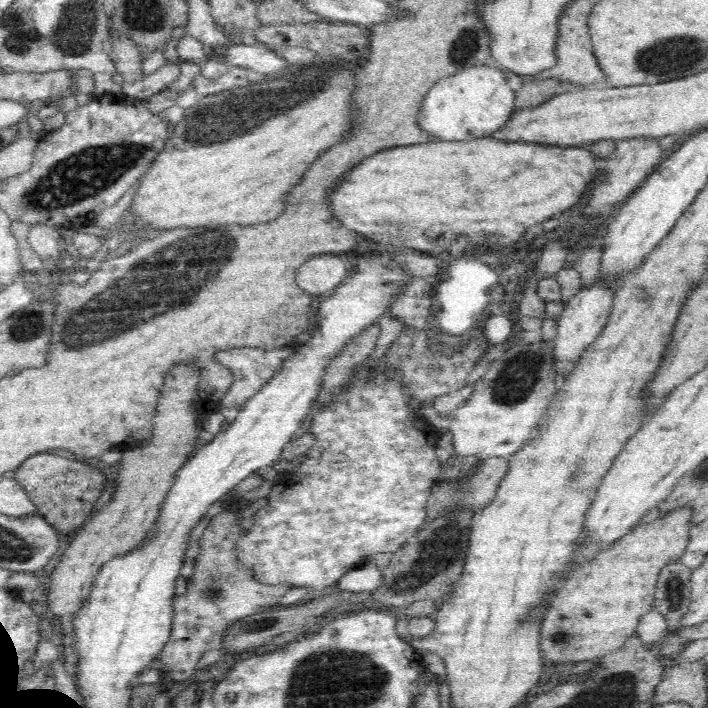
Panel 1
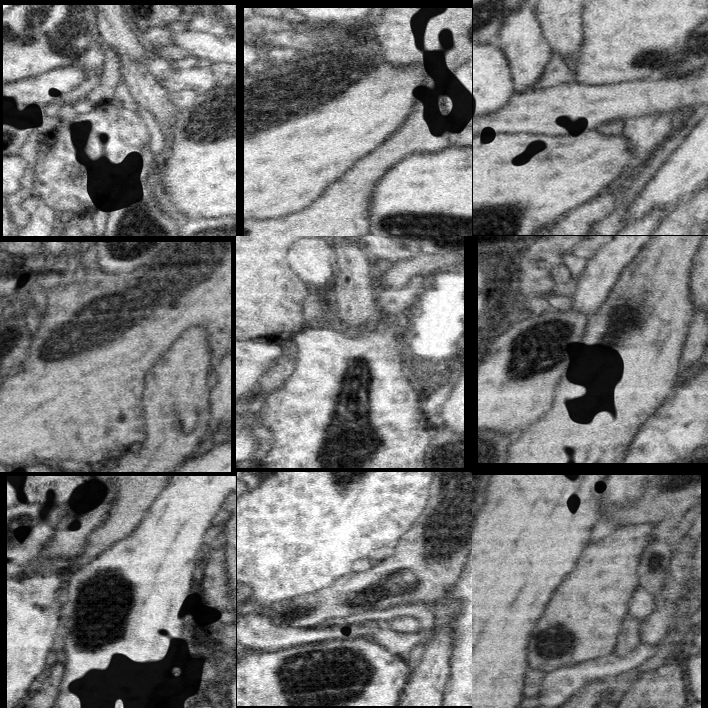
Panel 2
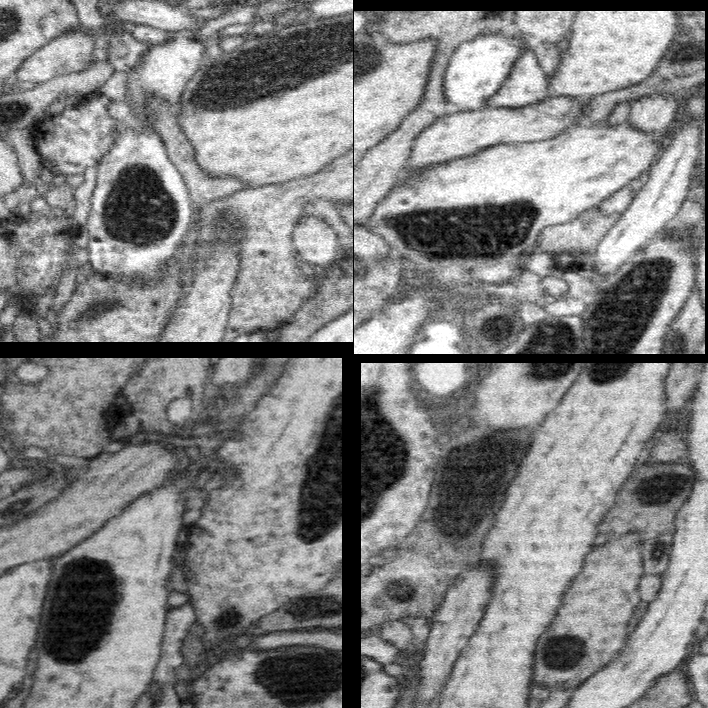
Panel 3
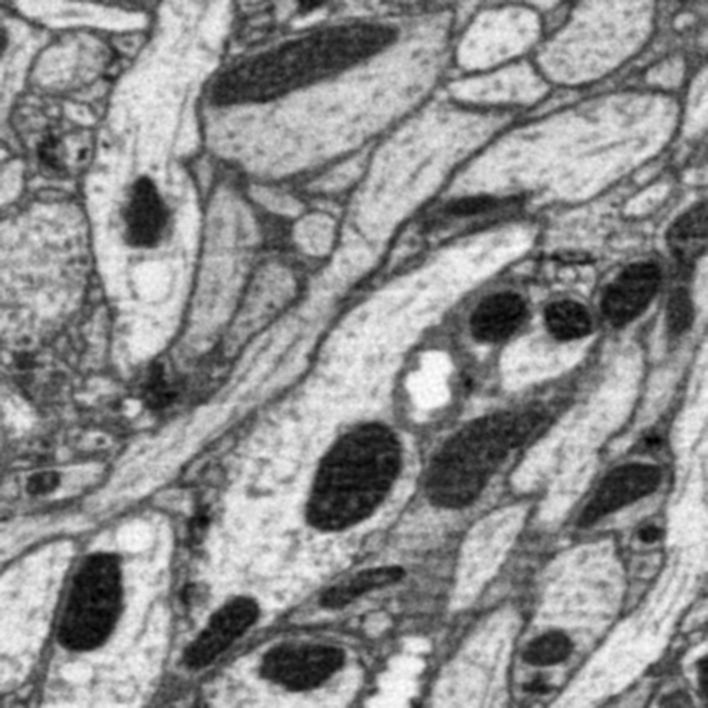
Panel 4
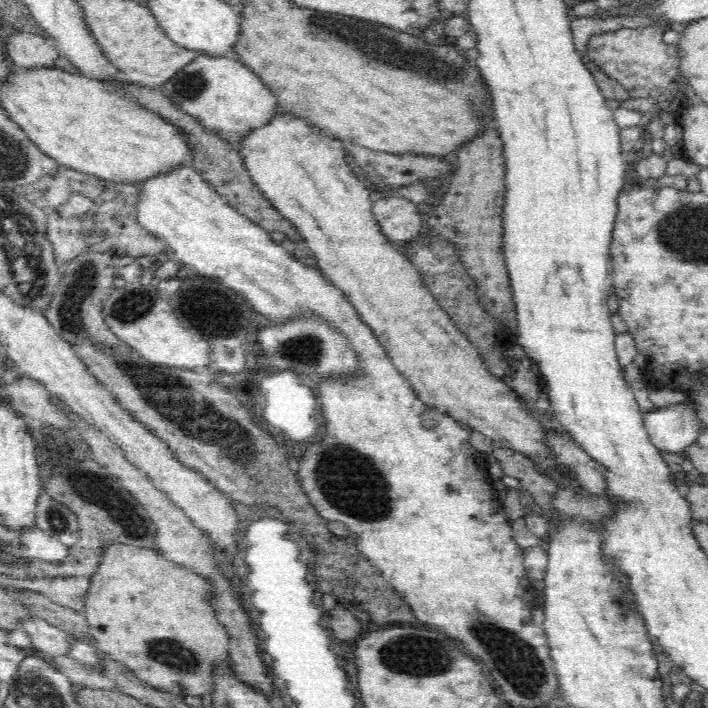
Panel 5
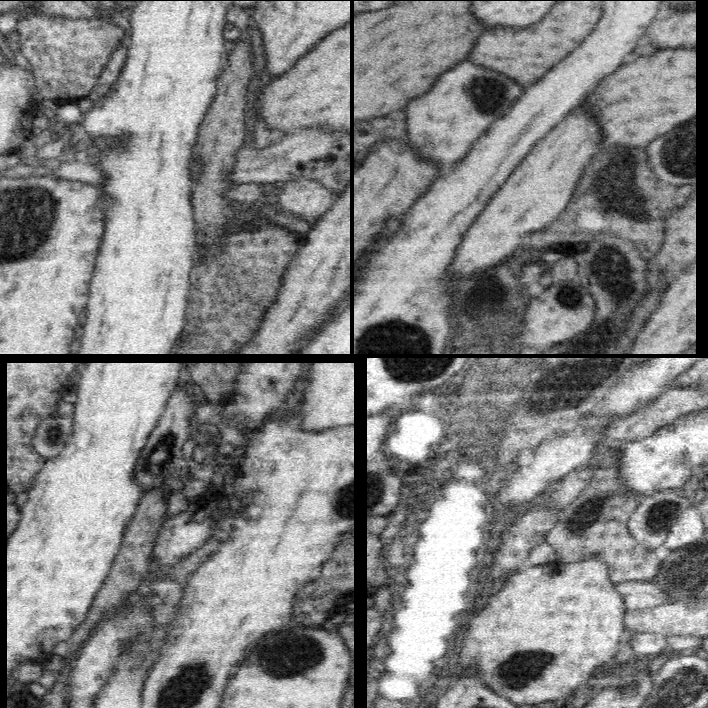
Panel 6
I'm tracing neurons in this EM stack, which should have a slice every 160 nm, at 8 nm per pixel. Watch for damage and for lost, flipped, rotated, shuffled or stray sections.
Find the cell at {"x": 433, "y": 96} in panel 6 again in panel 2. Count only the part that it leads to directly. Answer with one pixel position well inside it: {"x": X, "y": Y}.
{"x": 520, "y": 38}

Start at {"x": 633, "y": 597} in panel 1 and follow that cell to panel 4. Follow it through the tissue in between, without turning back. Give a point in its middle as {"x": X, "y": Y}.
{"x": 579, "y": 595}

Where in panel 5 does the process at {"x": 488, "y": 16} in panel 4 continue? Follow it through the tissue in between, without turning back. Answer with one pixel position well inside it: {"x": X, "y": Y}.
{"x": 195, "y": 20}

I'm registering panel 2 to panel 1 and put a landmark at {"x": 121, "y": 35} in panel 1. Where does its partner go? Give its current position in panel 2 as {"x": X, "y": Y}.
{"x": 124, "y": 40}

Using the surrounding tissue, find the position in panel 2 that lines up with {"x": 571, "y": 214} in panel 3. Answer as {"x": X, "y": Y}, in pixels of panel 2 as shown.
{"x": 575, "y": 202}

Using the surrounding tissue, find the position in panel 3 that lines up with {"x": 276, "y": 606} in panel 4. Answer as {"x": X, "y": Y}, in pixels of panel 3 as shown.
{"x": 263, "y": 609}

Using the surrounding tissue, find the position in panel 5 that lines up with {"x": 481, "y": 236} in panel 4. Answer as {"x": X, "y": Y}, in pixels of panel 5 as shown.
{"x": 226, "y": 236}

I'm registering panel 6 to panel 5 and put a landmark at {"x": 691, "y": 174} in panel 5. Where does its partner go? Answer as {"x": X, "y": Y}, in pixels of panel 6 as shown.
{"x": 11, "y": 174}

